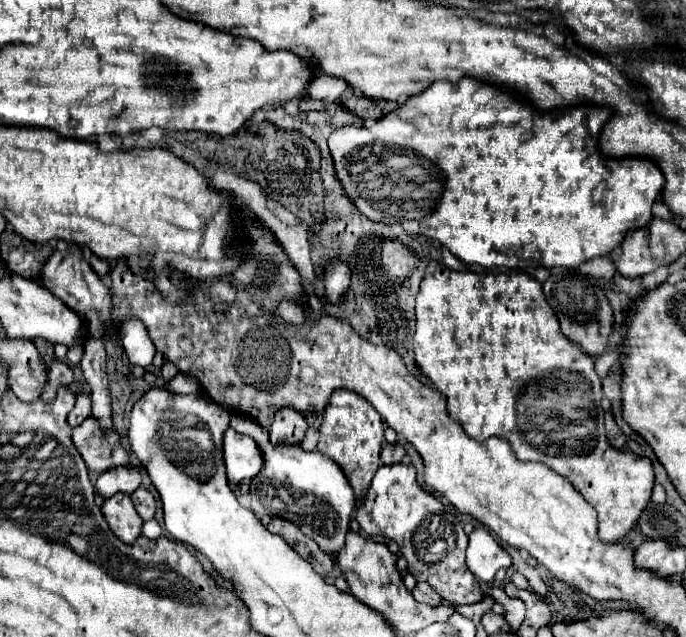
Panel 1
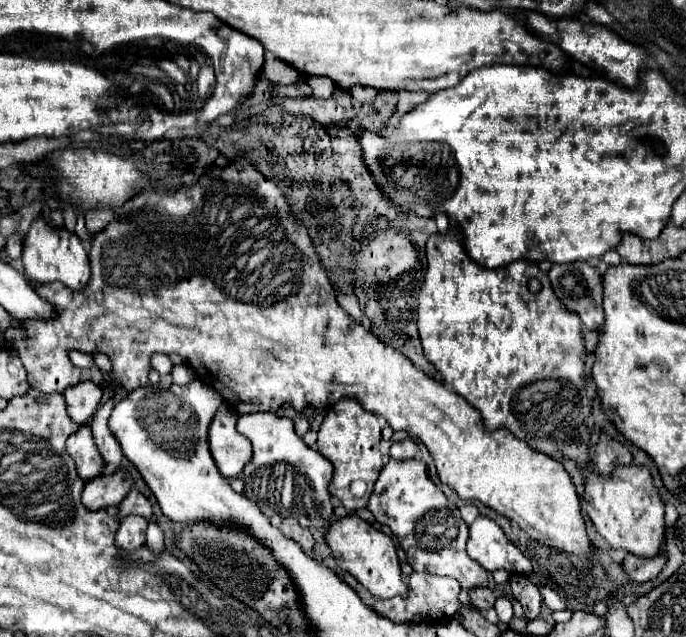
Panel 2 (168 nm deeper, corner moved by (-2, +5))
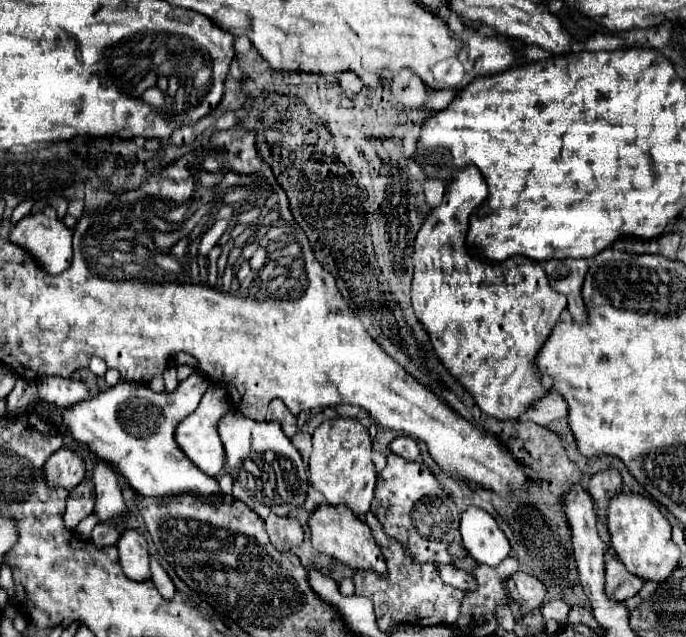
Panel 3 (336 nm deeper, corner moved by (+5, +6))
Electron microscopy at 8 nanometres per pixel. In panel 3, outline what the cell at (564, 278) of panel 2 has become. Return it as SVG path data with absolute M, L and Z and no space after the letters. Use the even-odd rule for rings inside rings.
M548 260L544 264L550 286L568 298L568 310L576 322L586 320L586 304L582 302L582 282L586 278L586 260Z

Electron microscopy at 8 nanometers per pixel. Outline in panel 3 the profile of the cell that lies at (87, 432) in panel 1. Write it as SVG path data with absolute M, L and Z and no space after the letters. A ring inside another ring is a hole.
M62 446L46 460L44 474L46 474L48 486L54 486L54 488L62 486L66 490L72 490L86 476L86 462L72 448Z

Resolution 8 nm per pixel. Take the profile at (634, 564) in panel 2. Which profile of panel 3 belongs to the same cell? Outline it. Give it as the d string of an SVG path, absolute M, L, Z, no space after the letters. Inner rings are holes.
M612 558L606 562L606 594L614 600L626 600L640 592L646 580L630 574L620 560Z

